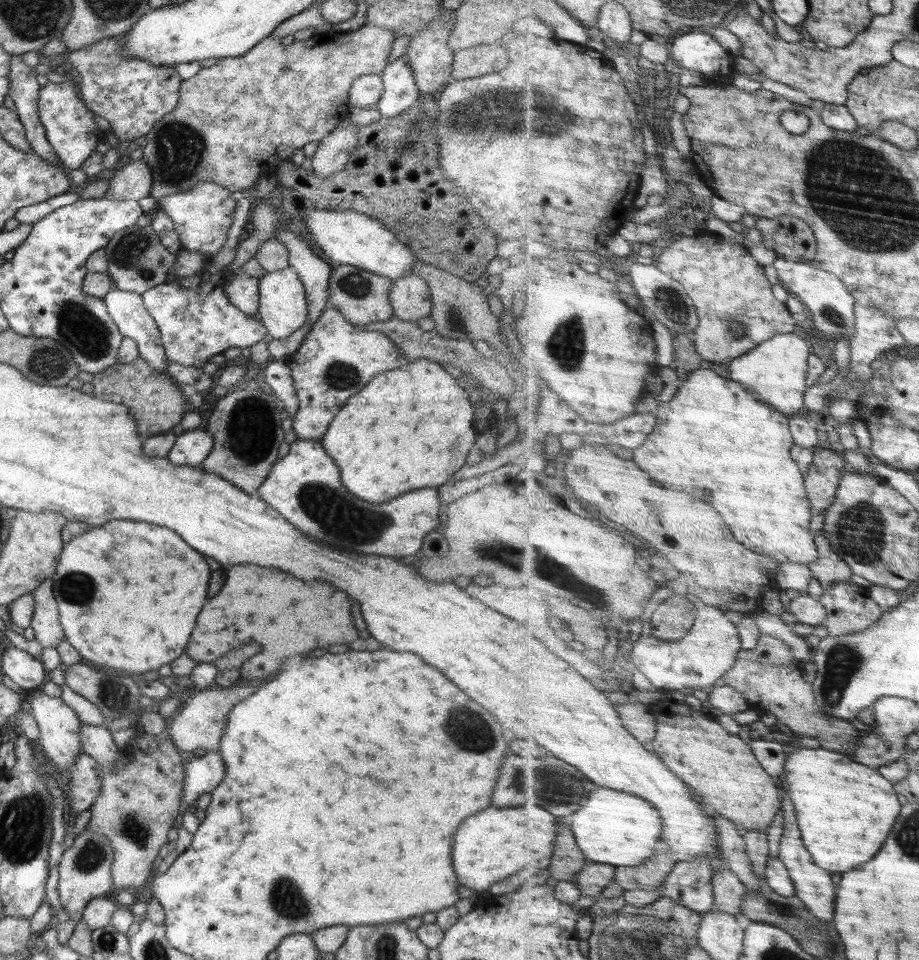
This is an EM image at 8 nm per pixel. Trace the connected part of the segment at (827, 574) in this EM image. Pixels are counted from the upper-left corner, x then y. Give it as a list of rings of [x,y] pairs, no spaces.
[[[824,530],[816,537],[816,544],[818,544],[819,558],[809,565],[823,588],[828,591],[838,582],[850,581],[854,576],[852,567],[835,552]]]

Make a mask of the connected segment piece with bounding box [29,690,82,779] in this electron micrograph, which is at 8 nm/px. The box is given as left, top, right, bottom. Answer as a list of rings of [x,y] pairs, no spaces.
[[[40,690],[34,691],[29,700],[31,715],[36,720],[40,730],[39,743],[42,744],[44,754],[58,767],[60,773],[67,778],[67,770],[71,768],[76,756],[82,752],[80,745],[80,719],[66,704],[62,697],[52,697]]]

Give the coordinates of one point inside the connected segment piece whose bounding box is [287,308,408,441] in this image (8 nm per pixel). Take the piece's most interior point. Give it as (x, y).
(335, 359)

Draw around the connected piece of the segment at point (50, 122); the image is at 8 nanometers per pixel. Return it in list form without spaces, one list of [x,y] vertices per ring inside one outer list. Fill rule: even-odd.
[[[48,81],[44,88],[40,88],[38,108],[38,118],[45,128],[48,142],[53,146],[60,161],[72,170],[80,169],[90,154],[96,151],[103,134],[94,120],[93,113],[76,95],[72,83]]]

